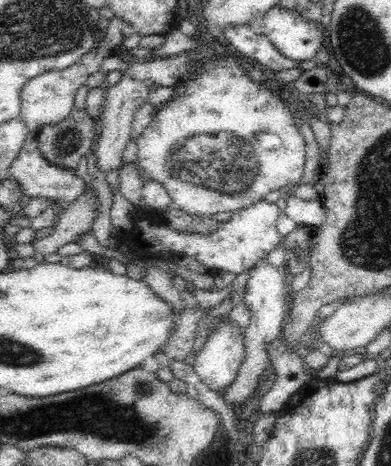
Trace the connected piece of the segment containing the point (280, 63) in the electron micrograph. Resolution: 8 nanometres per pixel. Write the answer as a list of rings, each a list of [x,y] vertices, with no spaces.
[[[247,24],[227,26],[224,35],[228,40],[228,48],[226,49],[228,52],[236,56],[247,56],[251,60],[257,60],[273,72],[300,66],[300,61],[283,56],[267,39],[267,36]]]

